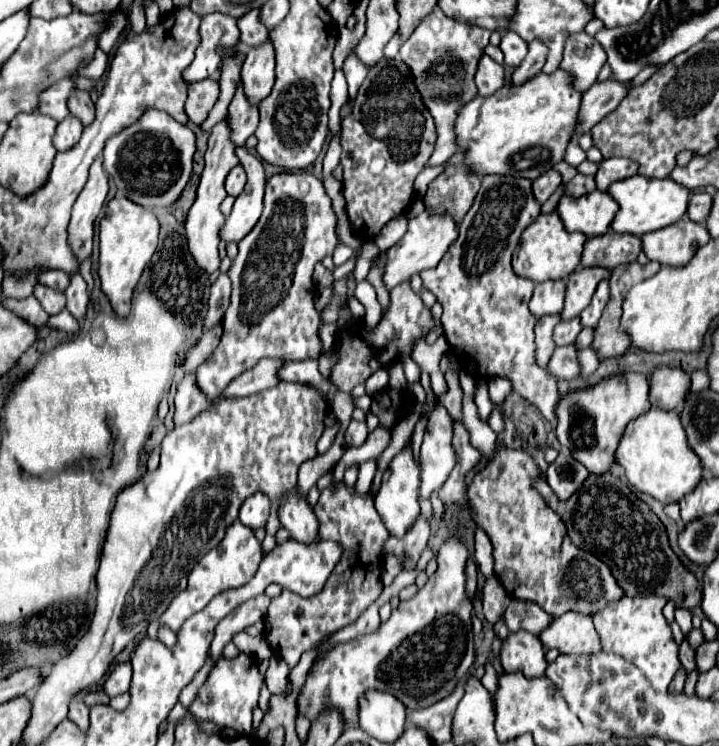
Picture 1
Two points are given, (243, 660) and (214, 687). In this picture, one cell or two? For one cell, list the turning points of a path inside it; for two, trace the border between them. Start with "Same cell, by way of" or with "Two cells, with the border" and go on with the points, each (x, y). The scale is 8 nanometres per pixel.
Same cell, by way of (235, 677)

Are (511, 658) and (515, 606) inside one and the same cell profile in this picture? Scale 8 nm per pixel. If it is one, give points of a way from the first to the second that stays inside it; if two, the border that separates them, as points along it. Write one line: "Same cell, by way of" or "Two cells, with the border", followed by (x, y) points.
Two cells, with the border (511, 633), (526, 631), (530, 634), (533, 634), (534, 636), (539, 636)

